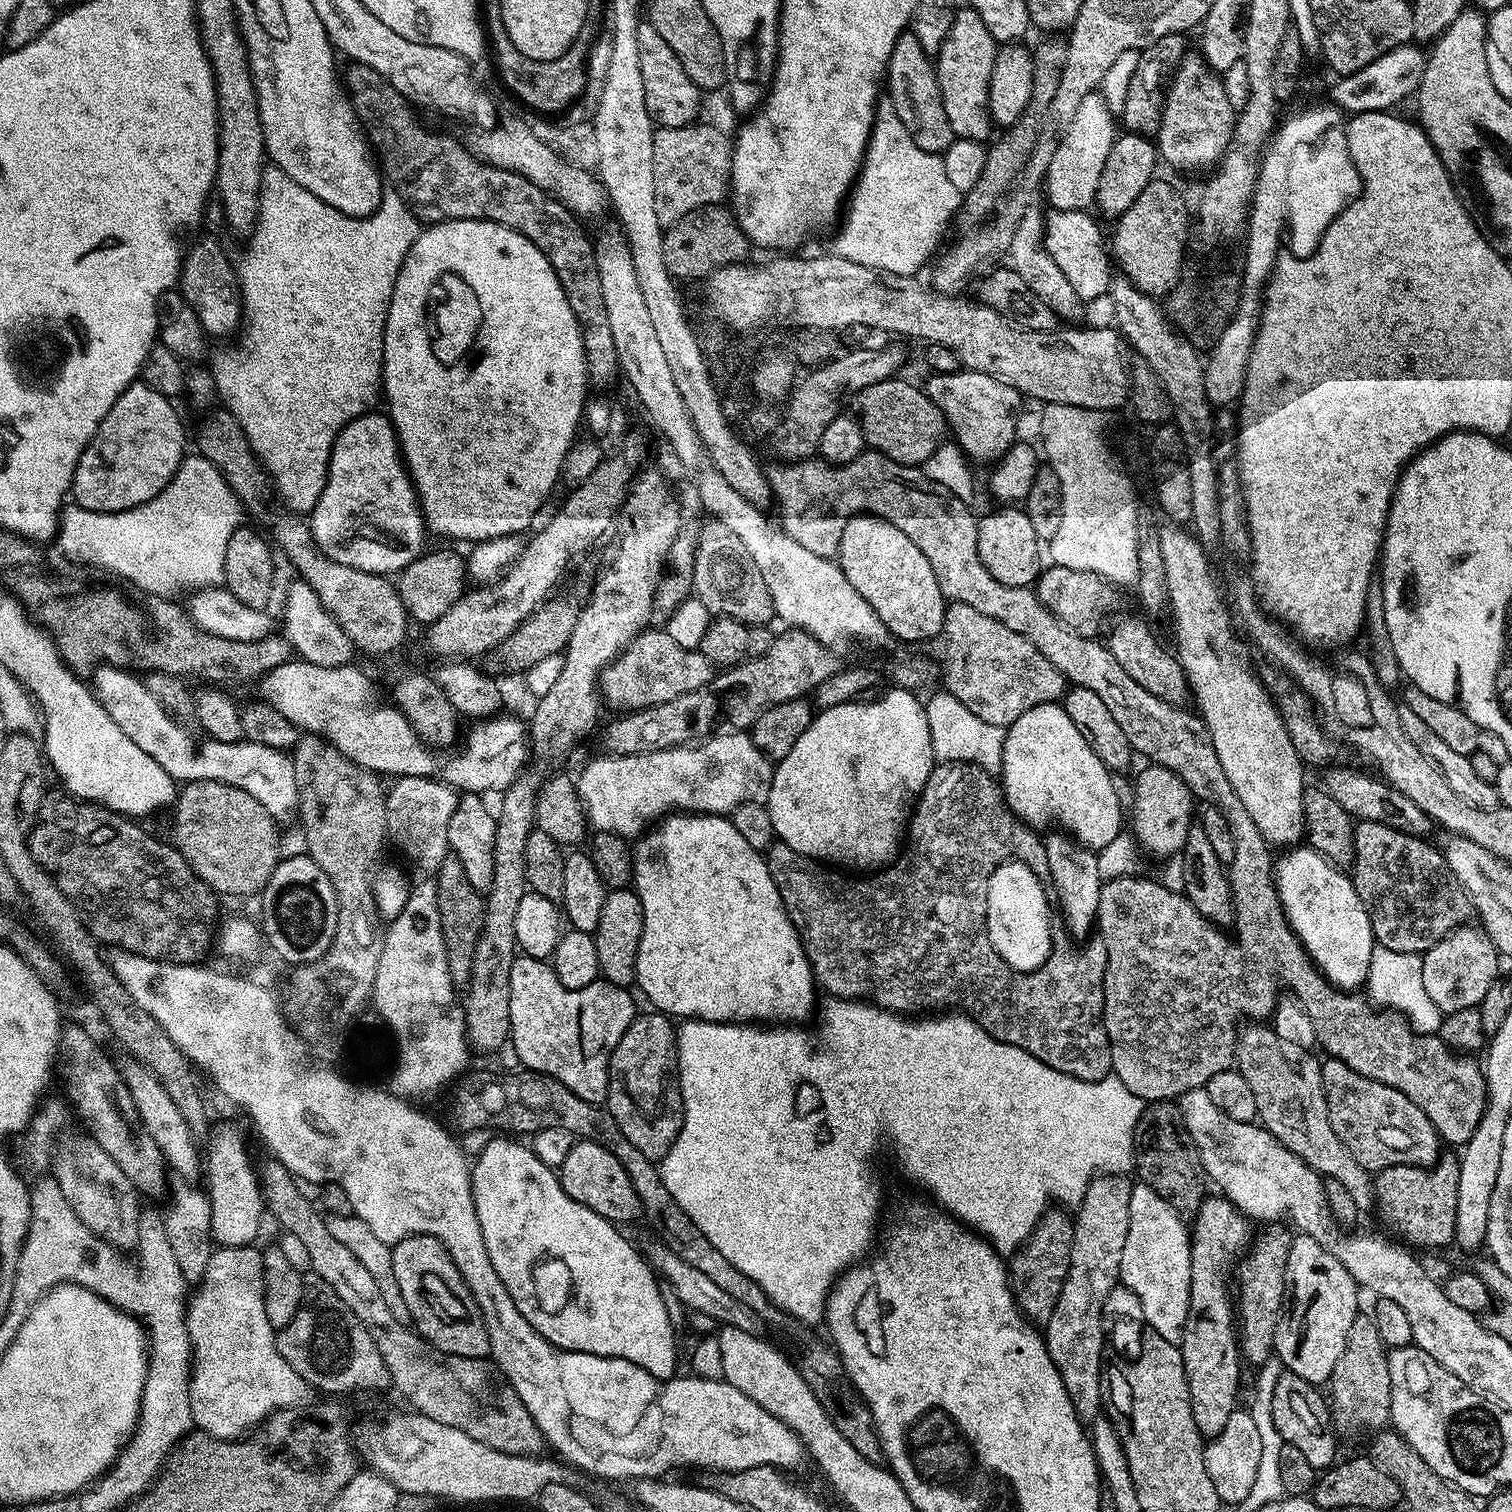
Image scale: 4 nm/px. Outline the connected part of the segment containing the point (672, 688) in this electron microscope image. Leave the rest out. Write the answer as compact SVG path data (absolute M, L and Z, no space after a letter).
M649 627L638 635L628 645L626 651L621 652L615 660L611 660L600 671L600 683L598 685L599 695L612 708L620 708L625 713L638 712L641 708L649 708L650 706L658 706L662 702L670 702L674 698L682 698L682 694L690 694L699 688L706 688L708 683L718 675L717 665L712 664L710 658L706 658L706 654L702 654L695 648L687 648L686 646L678 646L678 642L674 642L674 638L670 638L670 634L666 630L660 632L656 628Z

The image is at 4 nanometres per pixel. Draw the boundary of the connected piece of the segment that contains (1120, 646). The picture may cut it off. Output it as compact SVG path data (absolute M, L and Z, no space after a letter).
M1124 616L1108 632L1106 643L1110 654L1114 654L1118 666L1133 678L1144 690L1150 691L1163 701L1179 705L1181 696L1187 697L1190 689L1185 678L1184 668L1171 651L1166 652L1155 640L1148 629L1147 619L1139 620L1136 616Z

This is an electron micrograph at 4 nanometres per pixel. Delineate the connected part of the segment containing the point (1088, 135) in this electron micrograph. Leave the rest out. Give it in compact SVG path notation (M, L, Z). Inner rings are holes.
M1099 91L1082 98L1070 126L1066 126L1066 134L1062 134L1058 142L1058 150L1054 150L1054 158L1050 158L1046 189L1048 188L1048 200L1055 211L1078 212L1093 207L1098 178L1102 178L1102 166L1106 166L1106 154L1110 154L1110 146L1118 135L1115 123L1117 124L1114 113L1108 109L1108 103Z

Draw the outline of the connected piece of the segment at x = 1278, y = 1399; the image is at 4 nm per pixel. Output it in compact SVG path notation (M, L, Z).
M1284 1370L1274 1388L1273 1416L1283 1443L1295 1446L1310 1461L1310 1466L1327 1470L1338 1460L1336 1432L1328 1425L1330 1404L1320 1391L1317 1385L1306 1382L1306 1378L1298 1378L1298 1374Z

